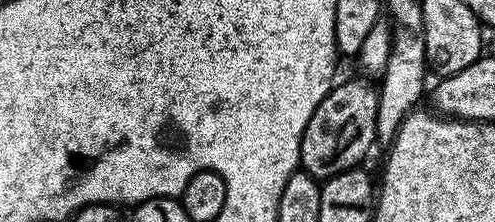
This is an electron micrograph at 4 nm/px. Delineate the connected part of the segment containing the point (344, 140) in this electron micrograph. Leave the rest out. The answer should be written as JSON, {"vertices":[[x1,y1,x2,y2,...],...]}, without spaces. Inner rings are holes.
{"vertices":[[371,81,344,82,333,85,327,96,314,108,310,124,300,145,299,169,312,178,323,180,338,176,338,172,353,170,368,154,376,142,376,117,378,116,378,90]]}

